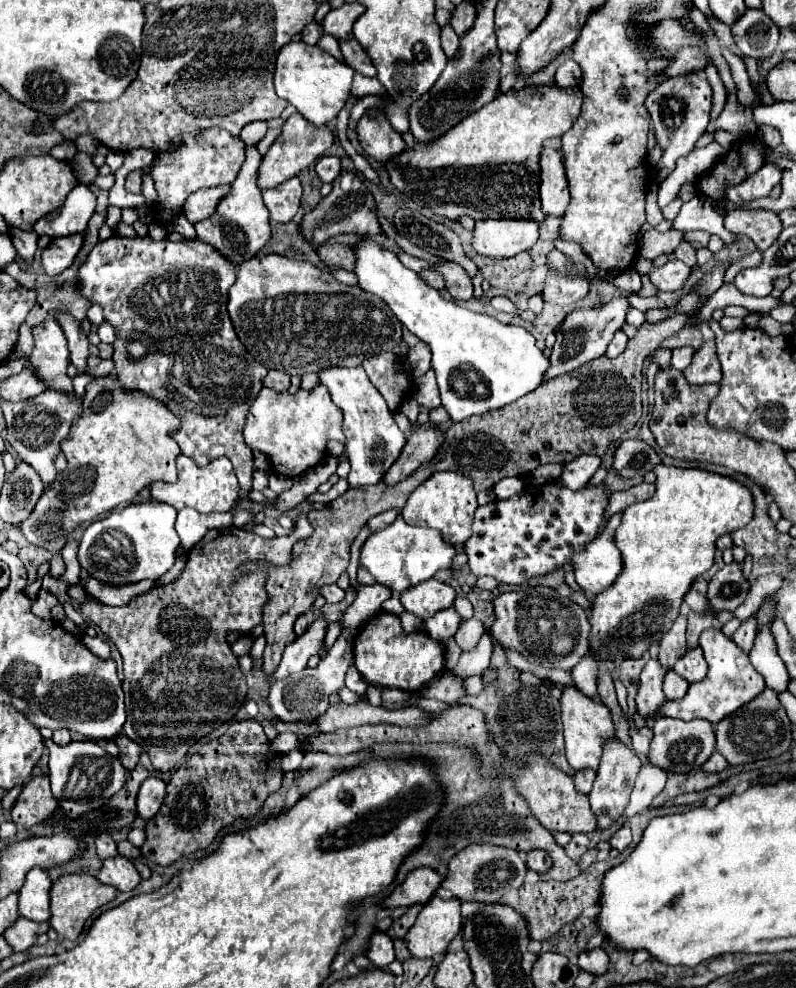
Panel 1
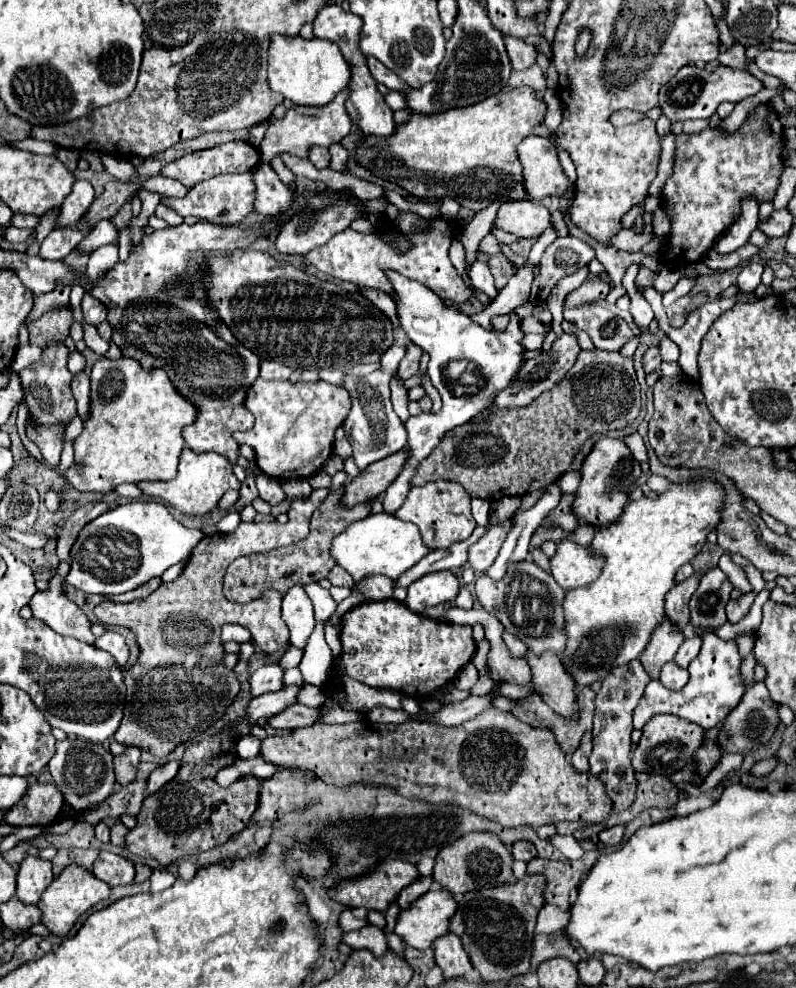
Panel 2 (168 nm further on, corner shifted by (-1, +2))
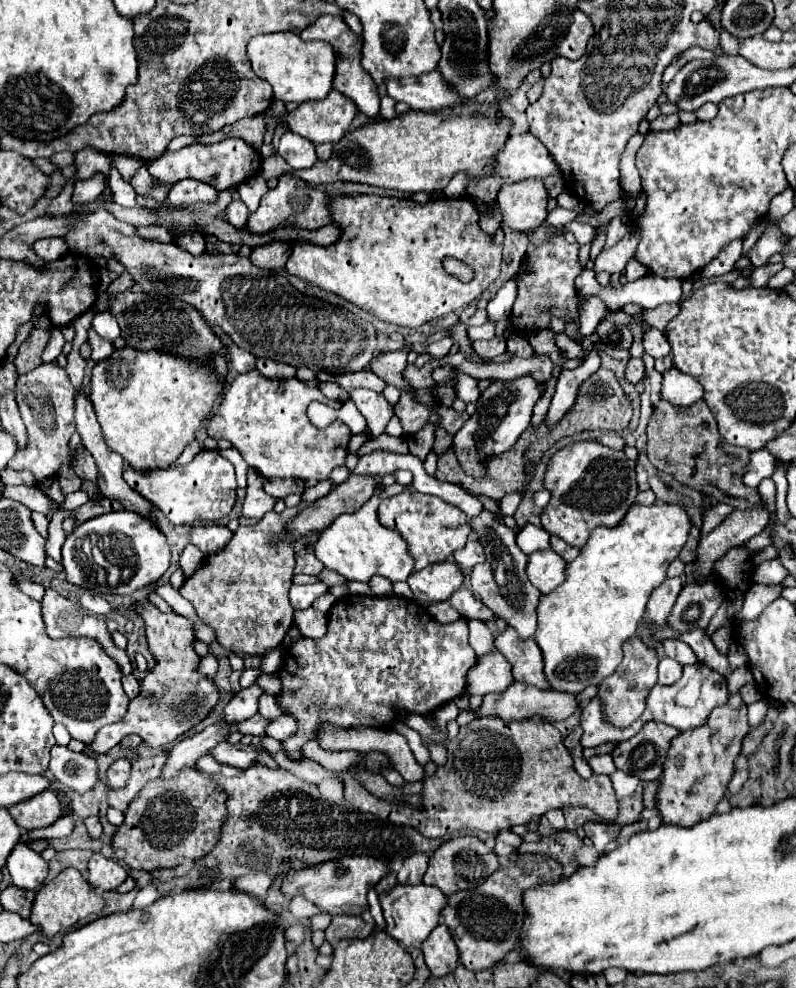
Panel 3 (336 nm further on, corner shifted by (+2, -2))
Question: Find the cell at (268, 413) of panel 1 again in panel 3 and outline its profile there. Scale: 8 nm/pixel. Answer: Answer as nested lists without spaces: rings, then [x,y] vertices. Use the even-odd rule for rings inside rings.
[[[256,370],[244,372],[244,374],[234,374],[230,378],[230,384],[224,392],[224,400],[218,408],[218,412],[210,418],[208,422],[208,436],[216,440],[230,440],[242,458],[248,462],[250,468],[256,468],[264,478],[296,478],[296,480],[326,480],[332,468],[344,464],[346,456],[346,444],[350,440],[350,430],[342,420],[334,420],[326,428],[316,428],[308,416],[306,408],[312,400],[318,400],[334,410],[338,410],[342,404],[326,398],[318,386],[306,384],[298,378],[288,378],[288,380],[270,380],[260,376]]]

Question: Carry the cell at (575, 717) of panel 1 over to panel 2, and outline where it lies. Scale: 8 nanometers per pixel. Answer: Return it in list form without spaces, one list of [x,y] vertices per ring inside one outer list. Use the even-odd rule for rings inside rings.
[[[527,650],[525,660],[531,666],[531,684],[535,688],[535,694],[539,694],[543,702],[547,702],[557,714],[575,718],[575,682],[571,680],[571,676],[567,676],[567,670],[563,668],[559,656],[553,652],[535,656],[531,650]]]

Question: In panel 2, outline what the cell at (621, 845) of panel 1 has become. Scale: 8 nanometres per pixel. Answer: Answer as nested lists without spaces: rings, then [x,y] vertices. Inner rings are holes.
[[[611,826],[607,830],[601,830],[599,840],[605,846],[617,846],[621,842],[621,838],[623,838],[623,830],[625,830],[625,826]]]

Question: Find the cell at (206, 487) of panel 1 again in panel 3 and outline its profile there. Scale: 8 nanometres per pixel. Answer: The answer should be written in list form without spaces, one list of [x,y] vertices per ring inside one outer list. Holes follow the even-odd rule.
[[[200,452],[186,466],[170,466],[148,474],[138,474],[132,468],[124,470],[126,484],[140,496],[158,506],[172,524],[194,524],[200,520],[218,520],[228,516],[236,502],[236,480],[234,466],[224,460],[218,452]]]

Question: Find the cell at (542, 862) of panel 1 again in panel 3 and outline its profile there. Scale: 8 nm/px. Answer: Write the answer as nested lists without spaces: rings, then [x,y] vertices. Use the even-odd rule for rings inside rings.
[[[500,832],[500,834],[496,836],[496,850],[494,850],[494,852],[496,852],[500,858],[508,858],[510,854],[518,852],[520,844],[522,844],[522,838],[520,838],[520,836],[510,834],[510,832]]]

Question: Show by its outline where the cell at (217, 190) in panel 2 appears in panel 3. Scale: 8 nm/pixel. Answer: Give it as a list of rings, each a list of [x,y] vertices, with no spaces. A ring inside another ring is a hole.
[[[180,180],[178,184],[172,186],[168,200],[176,206],[182,204],[196,204],[196,202],[216,202],[218,200],[218,190],[212,188],[210,184],[202,184],[196,180]]]

